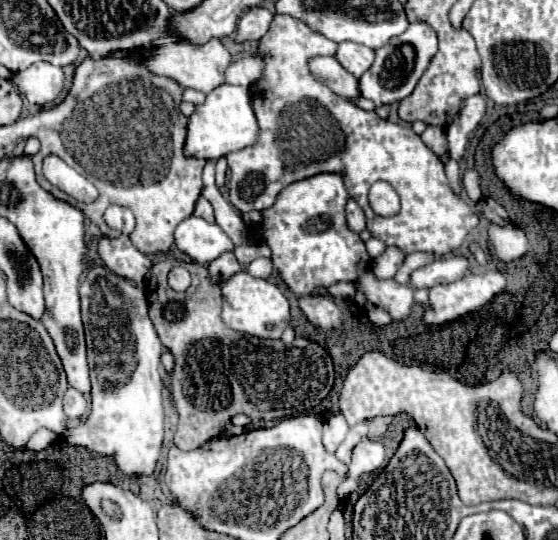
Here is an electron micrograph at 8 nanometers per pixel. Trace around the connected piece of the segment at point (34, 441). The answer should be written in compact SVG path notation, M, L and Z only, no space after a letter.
M41 428L39 432L35 432L35 434L29 438L29 442L27 442L27 450L41 452L41 450L45 450L49 444L53 444L53 440L55 440L55 438L57 438L57 434L55 434L55 432Z

